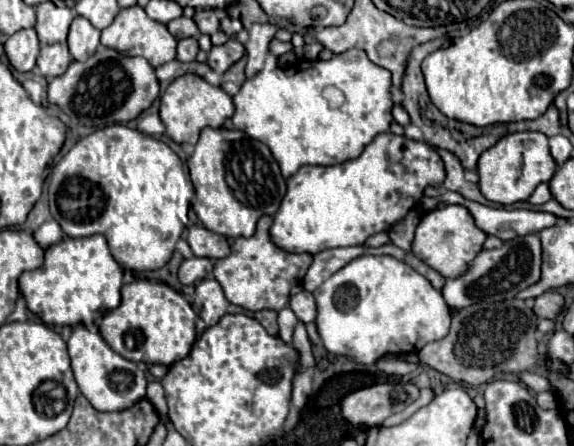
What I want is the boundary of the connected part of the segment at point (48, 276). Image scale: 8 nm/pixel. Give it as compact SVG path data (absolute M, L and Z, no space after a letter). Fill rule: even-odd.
M103 235L83 239L65 237L45 251L45 263L39 269L25 271L19 277L19 289L27 301L27 309L47 325L95 325L105 311L119 305L121 285L123 271L115 263Z

